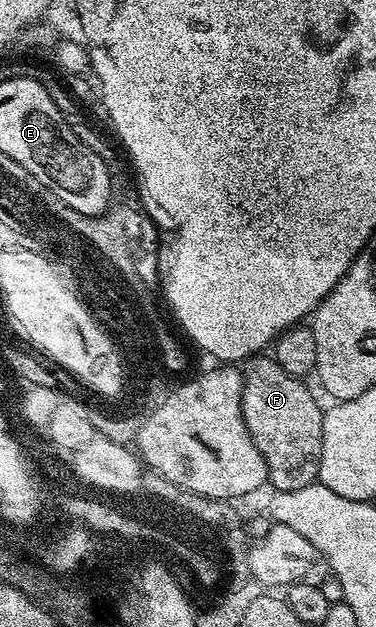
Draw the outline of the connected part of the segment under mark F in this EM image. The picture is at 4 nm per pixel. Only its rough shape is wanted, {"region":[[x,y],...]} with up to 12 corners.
{"region":[[275,356],[243,362],[242,419],[277,494],[319,478],[324,409]]}

